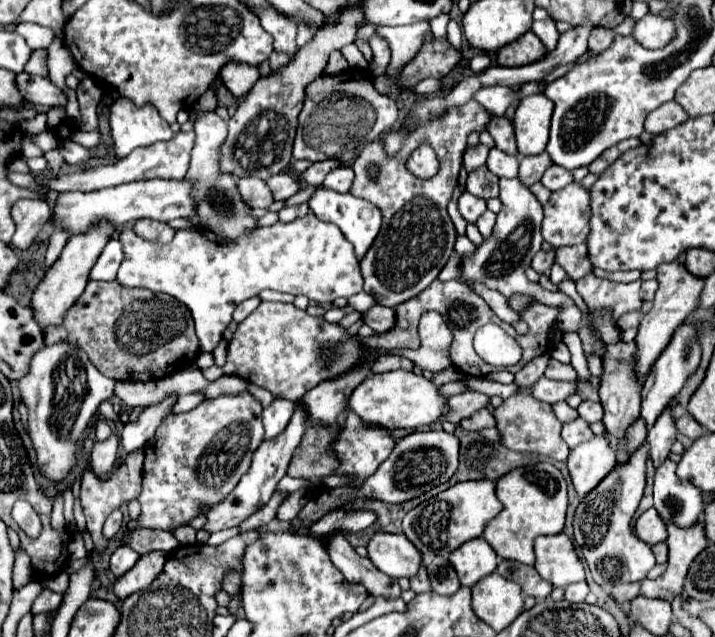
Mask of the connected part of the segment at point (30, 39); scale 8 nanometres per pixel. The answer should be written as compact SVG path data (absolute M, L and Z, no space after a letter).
M20 22L20 24L16 24L16 32L20 36L24 36L26 42L28 42L28 46L34 48L34 50L36 48L48 48L50 42L52 42L52 38L54 38L52 30L42 28L38 24L32 24L32 22Z

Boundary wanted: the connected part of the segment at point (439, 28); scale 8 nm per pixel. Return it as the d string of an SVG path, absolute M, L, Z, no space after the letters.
M440 14L440 18L432 18L430 24L432 24L432 34L434 36L446 36L446 24L448 24L450 16L448 14Z

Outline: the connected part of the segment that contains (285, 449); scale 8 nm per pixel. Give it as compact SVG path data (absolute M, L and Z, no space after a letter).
M296 408L294 416L290 420L290 426L286 426L286 430L280 434L278 442L262 442L262 446L258 446L258 450L254 452L254 462L252 462L250 470L246 472L246 478L242 478L242 482L234 488L234 494L230 494L230 498L226 498L226 502L220 502L218 506L214 506L214 510L210 510L206 514L208 524L204 528L210 530L210 532L216 532L216 530L224 530L224 528L230 528L230 526L238 526L250 514L254 514L262 506L266 506L272 492L276 490L276 484L286 474L288 464L292 460L292 454L294 454L296 446L300 444L304 430L306 430L306 414L302 414L302 410Z

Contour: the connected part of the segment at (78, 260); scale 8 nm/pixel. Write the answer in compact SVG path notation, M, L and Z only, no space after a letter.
M102 226L102 230L90 230L90 234L86 236L84 234L78 234L78 238L72 236L64 246L60 258L46 270L46 276L36 286L30 300L30 308L34 310L34 320L38 322L42 332L46 332L46 328L50 326L60 326L64 322L66 312L74 306L74 302L84 292L88 284L88 272L112 234L114 234L114 226Z

